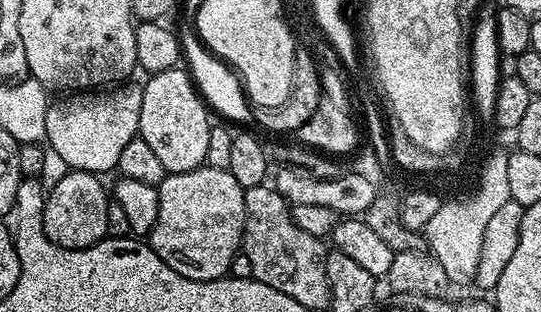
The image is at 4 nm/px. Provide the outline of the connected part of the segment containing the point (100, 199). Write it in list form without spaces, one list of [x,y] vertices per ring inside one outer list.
[[[70,169],[55,186],[48,189],[42,202],[40,224],[49,241],[65,249],[87,249],[107,236],[111,198],[102,181],[97,173]]]

